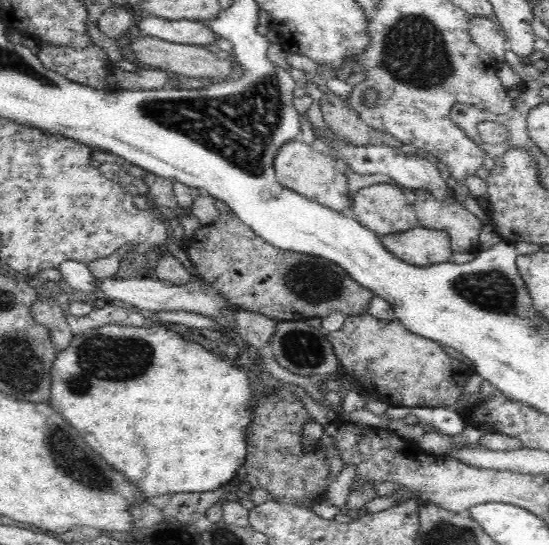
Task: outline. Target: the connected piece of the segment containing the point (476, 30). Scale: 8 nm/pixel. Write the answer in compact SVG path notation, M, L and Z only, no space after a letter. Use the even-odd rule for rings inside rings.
M473 16L470 22L470 35L475 44L495 60L503 62L509 49L508 40L499 32L497 24L488 18Z

